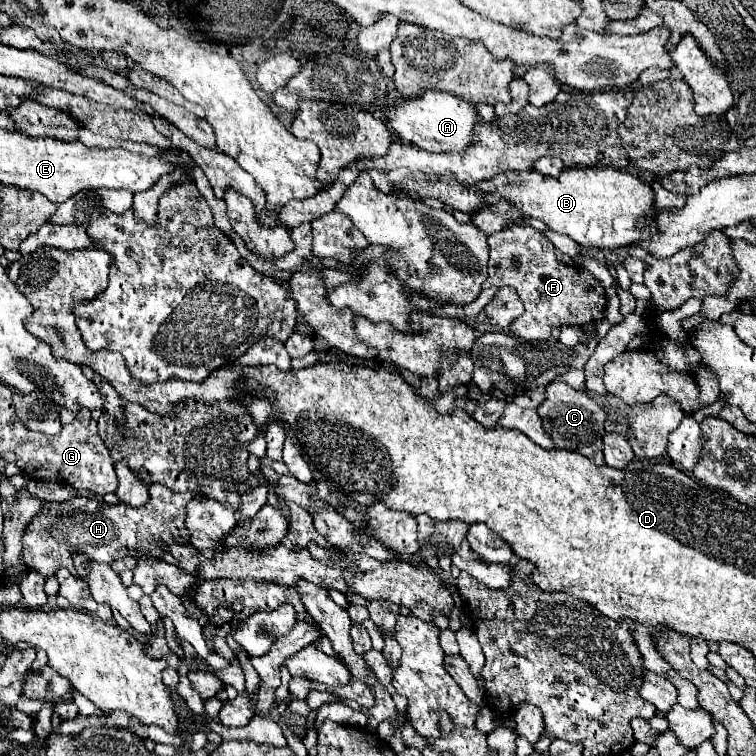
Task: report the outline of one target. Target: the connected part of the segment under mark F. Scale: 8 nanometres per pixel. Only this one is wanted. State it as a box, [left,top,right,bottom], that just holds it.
[484,225,606,341]

